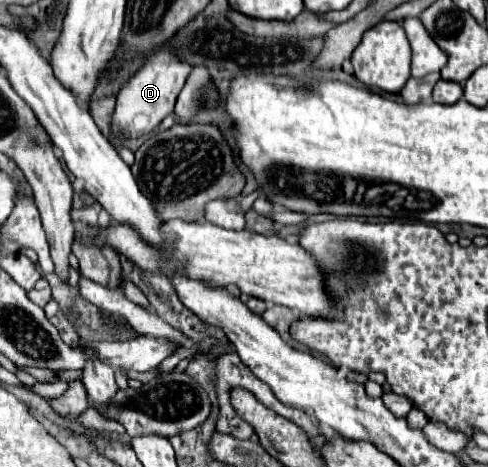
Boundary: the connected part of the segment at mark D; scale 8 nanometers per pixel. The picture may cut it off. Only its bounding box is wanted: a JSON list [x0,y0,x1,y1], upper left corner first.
[111,51,191,165]

